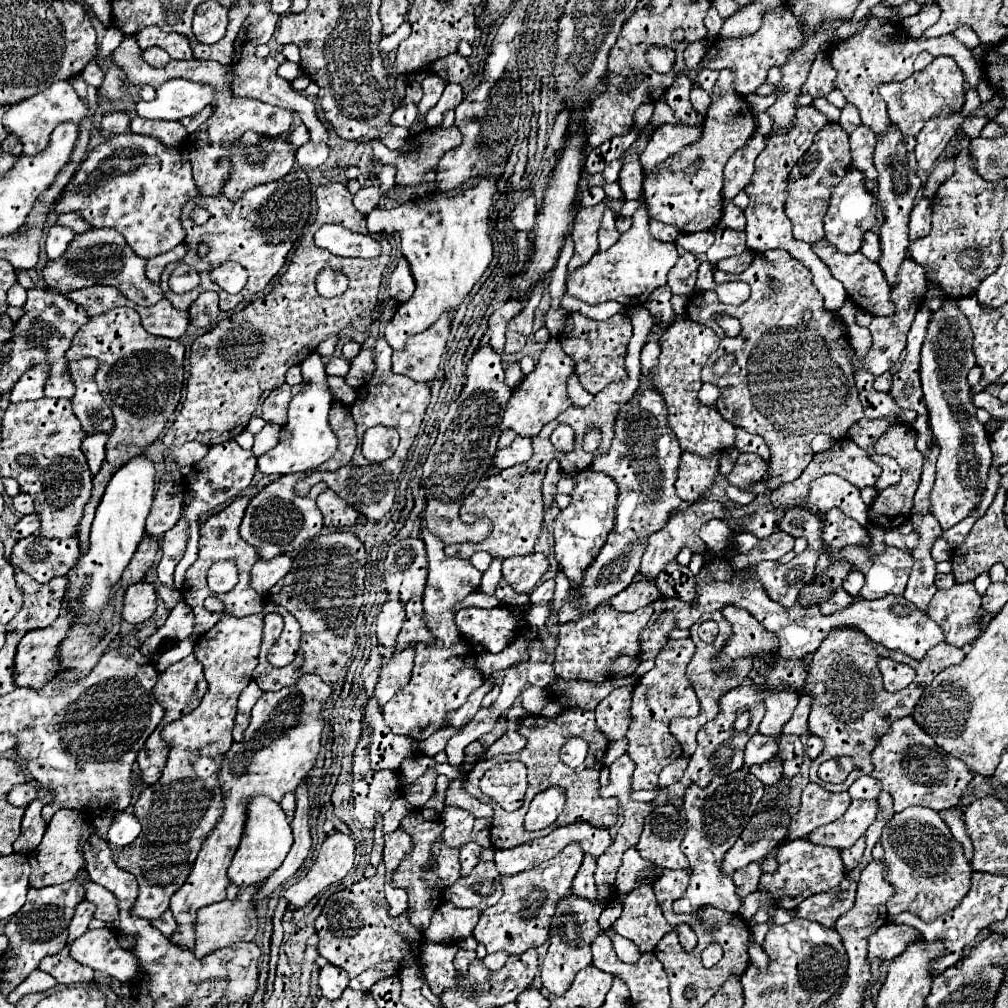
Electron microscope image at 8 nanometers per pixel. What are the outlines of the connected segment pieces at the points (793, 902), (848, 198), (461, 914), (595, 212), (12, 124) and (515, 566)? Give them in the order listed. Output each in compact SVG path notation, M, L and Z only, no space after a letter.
M797 838L781 846L777 852L777 862L779 870L775 874L763 874L759 888L767 890L777 906L789 910L795 910L797 904L801 904L805 898L817 892L825 892L839 886L839 882L845 878L841 852L831 846L815 846L807 838Z
M849 168L849 172L845 174L845 178L841 180L841 184L833 190L831 202L829 202L829 210L825 214L825 238L829 240L829 244L833 244L839 252L843 254L853 254L861 248L861 240L863 234L875 224L877 220L877 206L875 206L875 198L873 194L865 188L865 178L859 170Z
M443 902L435 910L435 916L431 916L431 924L423 936L435 944L457 944L473 934L479 916L479 910L461 910L449 902Z
M605 198L597 206L579 208L577 210L573 232L571 232L571 238L575 242L575 254L573 254L573 258L569 262L569 274L573 270L577 270L579 266L587 264L591 260L591 256L597 254L597 250L599 250L599 246L597 246L597 230L599 230L599 224L601 224L601 218L603 218L603 210L605 210L607 202L609 202L609 206L613 208L615 214L623 206L623 202L615 202L611 198Z
M63 80L63 82L51 84L49 88L45 88L43 92L27 98L27 100L21 100L21 102L15 102L15 104L7 106L7 110L3 114L3 126L11 134L19 136L19 140L21 140L21 144L25 148L25 154L33 156L33 154L41 152L47 146L51 132L59 124L63 124L63 122L81 124L87 116L89 116L89 104L87 104L87 100L79 98L77 92L71 88L71 84L67 80Z
M533 552L527 556L511 556L503 560L503 578L515 588L515 592L531 594L547 568L549 562L545 554Z

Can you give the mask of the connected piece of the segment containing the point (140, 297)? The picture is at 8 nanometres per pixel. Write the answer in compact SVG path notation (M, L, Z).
M91 228L83 234L75 234L71 240L67 252L63 258L53 260L55 262L67 262L69 264L69 290L105 284L119 288L129 300L133 300L139 306L151 306L163 298L163 290L157 282L151 282L145 276L145 258L139 258L131 246L125 242L125 238L113 230L113 228Z

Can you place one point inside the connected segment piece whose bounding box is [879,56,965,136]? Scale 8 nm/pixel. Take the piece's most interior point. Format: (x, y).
(911, 103)

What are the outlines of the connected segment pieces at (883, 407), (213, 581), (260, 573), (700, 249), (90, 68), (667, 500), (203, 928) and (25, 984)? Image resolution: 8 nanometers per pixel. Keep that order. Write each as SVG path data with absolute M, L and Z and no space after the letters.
M857 370L855 372L855 386L859 390L859 398L861 398L861 404L863 404L863 412L865 412L865 418L869 420L875 420L875 418L883 418L883 416L899 416L903 418L903 422L911 424L915 422L917 414L913 410L903 410L895 404L895 398L889 396L889 392L877 392L873 388L873 374L865 372L865 370Z
M223 560L211 566L209 576L207 576L211 592L229 592L237 584L237 568L233 562Z
M277 556L273 560L257 560L251 570L251 586L259 594L266 594L283 578L291 572L293 558Z
M699 232L699 234L681 234L675 240L677 246L685 248L687 252L693 254L703 254L709 250L709 246L713 244L713 232Z
M95 58L89 60L87 66L85 66L83 72L81 72L83 80L87 80L87 84L91 84L91 86L95 86L95 88L101 86L101 82L103 82L103 74L105 74L105 72L103 72L103 68L95 62Z
M656 390L636 394L633 400L631 408L627 406L629 401L616 418L611 450L607 454L597 454L591 464L597 472L609 474L619 484L621 494L615 508L615 528L607 536L607 542L599 550L597 558L583 572L583 594L577 592L577 596L573 596L569 592L567 600L561 604L561 624L593 612L603 600L609 600L617 592L625 590L637 574L647 536L661 530L669 514L681 506L681 498L675 492L681 448L677 438L671 434L666 404Z
M249 886L249 888L241 888L239 894L233 900L221 900L209 906L203 906L197 910L197 918L195 918L195 946L191 948L191 952L197 958L203 958L219 948L225 946L233 946L239 940L253 940L253 936L257 934L257 912L251 906L251 898L255 894L257 886Z
M35 970L13 992L7 994L7 1000L11 1004L17 1004L19 998L25 996L25 994L29 994L29 992L43 992L43 990L49 990L49 988L53 988L56 985L57 981L51 975L41 970Z

